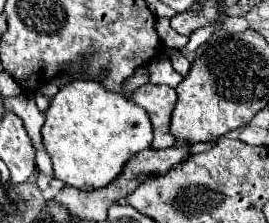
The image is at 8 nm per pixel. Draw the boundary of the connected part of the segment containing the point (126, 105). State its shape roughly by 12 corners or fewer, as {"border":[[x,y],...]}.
{"border":[[76,78],[46,110],[54,178],[116,180],[152,142],[144,108]]}

